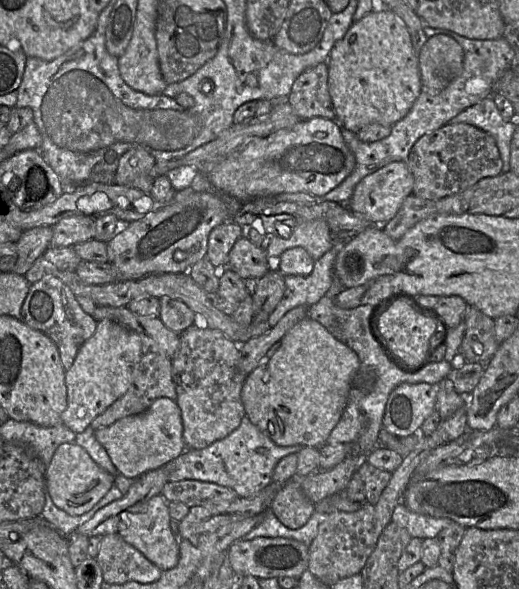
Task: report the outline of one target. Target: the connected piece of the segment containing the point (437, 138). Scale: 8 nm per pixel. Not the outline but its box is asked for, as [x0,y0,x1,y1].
[406,123,503,200]

